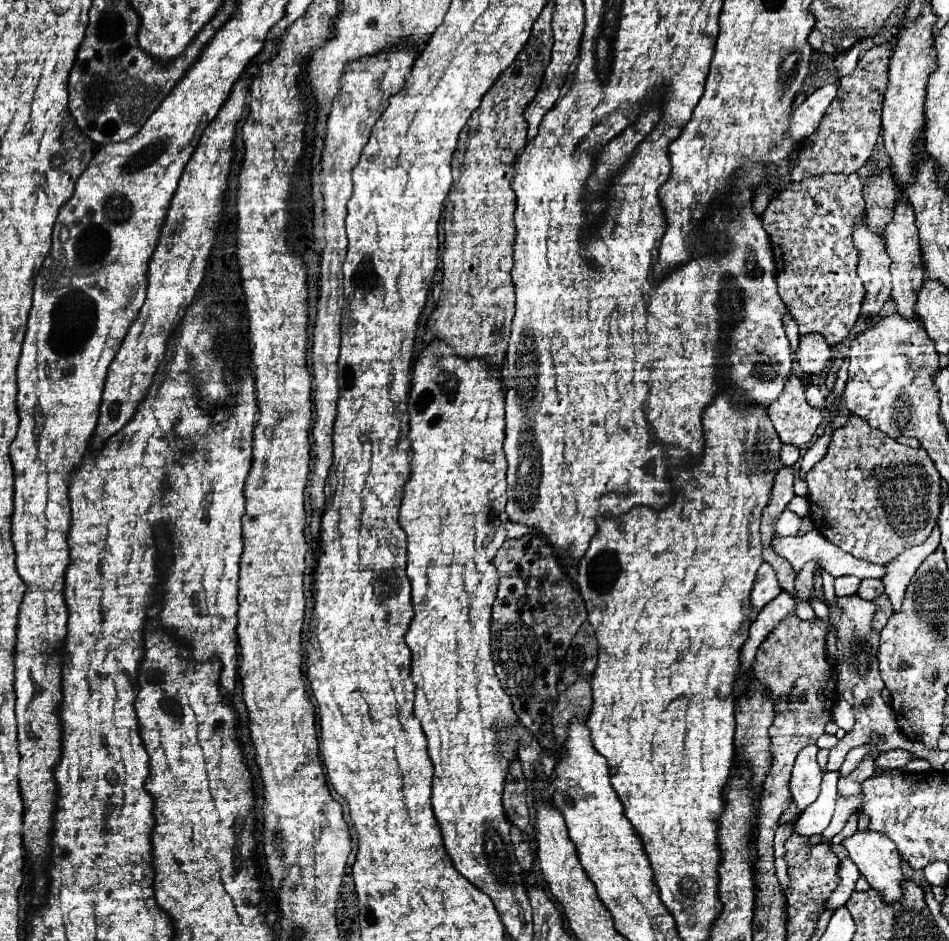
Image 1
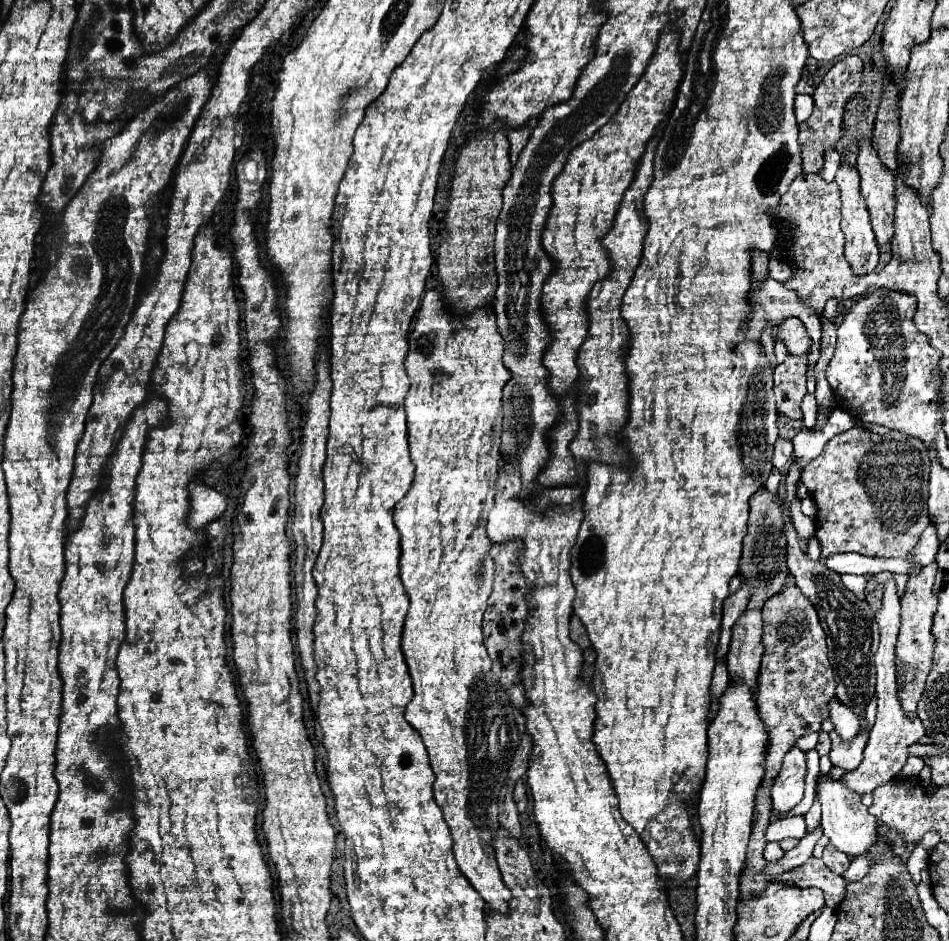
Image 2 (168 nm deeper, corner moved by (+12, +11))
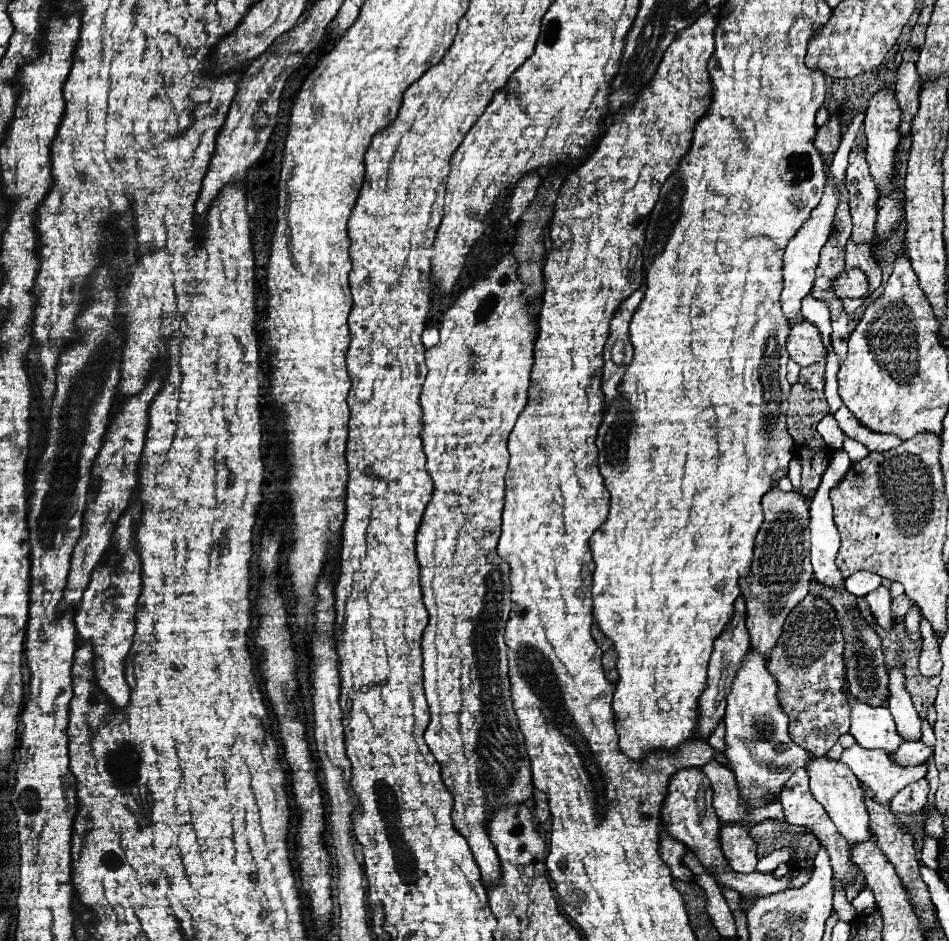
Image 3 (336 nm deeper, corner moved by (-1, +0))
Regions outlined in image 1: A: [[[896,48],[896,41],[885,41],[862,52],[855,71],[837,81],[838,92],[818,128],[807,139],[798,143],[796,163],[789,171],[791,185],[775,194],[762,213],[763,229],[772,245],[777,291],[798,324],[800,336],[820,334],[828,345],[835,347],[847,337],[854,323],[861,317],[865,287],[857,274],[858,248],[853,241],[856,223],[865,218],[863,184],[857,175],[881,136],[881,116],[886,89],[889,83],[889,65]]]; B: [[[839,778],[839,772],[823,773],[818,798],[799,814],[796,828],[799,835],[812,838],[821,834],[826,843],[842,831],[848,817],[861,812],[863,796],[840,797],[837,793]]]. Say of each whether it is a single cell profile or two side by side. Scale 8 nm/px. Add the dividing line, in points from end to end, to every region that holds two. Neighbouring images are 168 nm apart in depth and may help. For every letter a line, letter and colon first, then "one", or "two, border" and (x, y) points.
A: two, border (856, 172), (854, 171), (849, 174), (842, 172), (822, 173), (791, 182)
B: two, border (838, 795), (829, 824), (820, 833)

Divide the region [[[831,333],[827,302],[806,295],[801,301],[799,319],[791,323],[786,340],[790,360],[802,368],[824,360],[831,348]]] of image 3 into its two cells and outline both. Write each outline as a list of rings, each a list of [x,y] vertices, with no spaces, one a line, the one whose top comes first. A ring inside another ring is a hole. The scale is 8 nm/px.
[[[806,295],[801,301],[799,319],[814,323],[820,332],[826,350],[831,348],[832,324],[827,302]]]
[[[800,319],[791,323],[786,349],[790,360],[802,368],[824,360],[827,352],[815,324]]]

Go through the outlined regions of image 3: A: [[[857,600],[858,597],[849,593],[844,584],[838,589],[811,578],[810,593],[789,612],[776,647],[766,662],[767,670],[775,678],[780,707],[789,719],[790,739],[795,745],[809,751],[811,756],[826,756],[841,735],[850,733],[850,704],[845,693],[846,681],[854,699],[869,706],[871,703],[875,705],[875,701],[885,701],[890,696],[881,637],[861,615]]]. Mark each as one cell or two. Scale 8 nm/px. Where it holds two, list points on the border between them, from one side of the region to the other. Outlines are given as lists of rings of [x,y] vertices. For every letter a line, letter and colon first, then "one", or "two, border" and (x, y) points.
A: two, border (810, 592), (822, 597), (833, 608), (839, 621), (846, 680)

